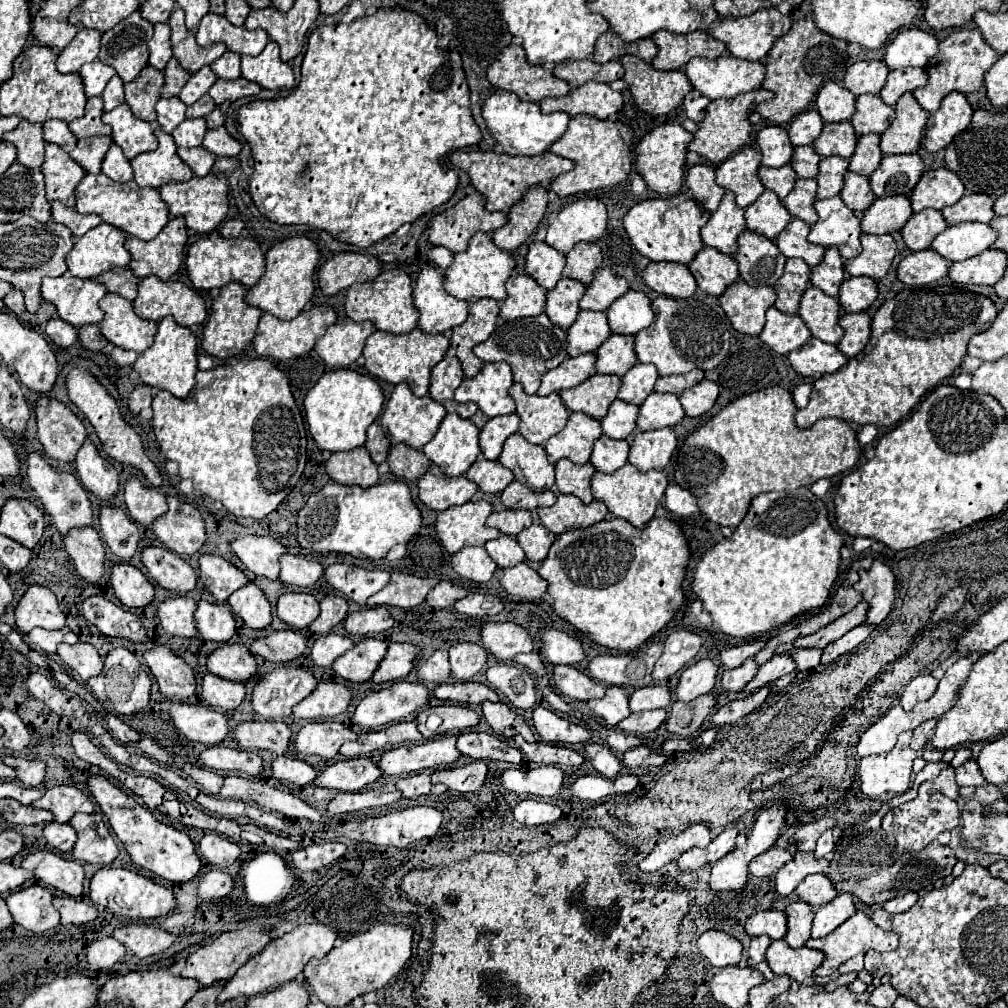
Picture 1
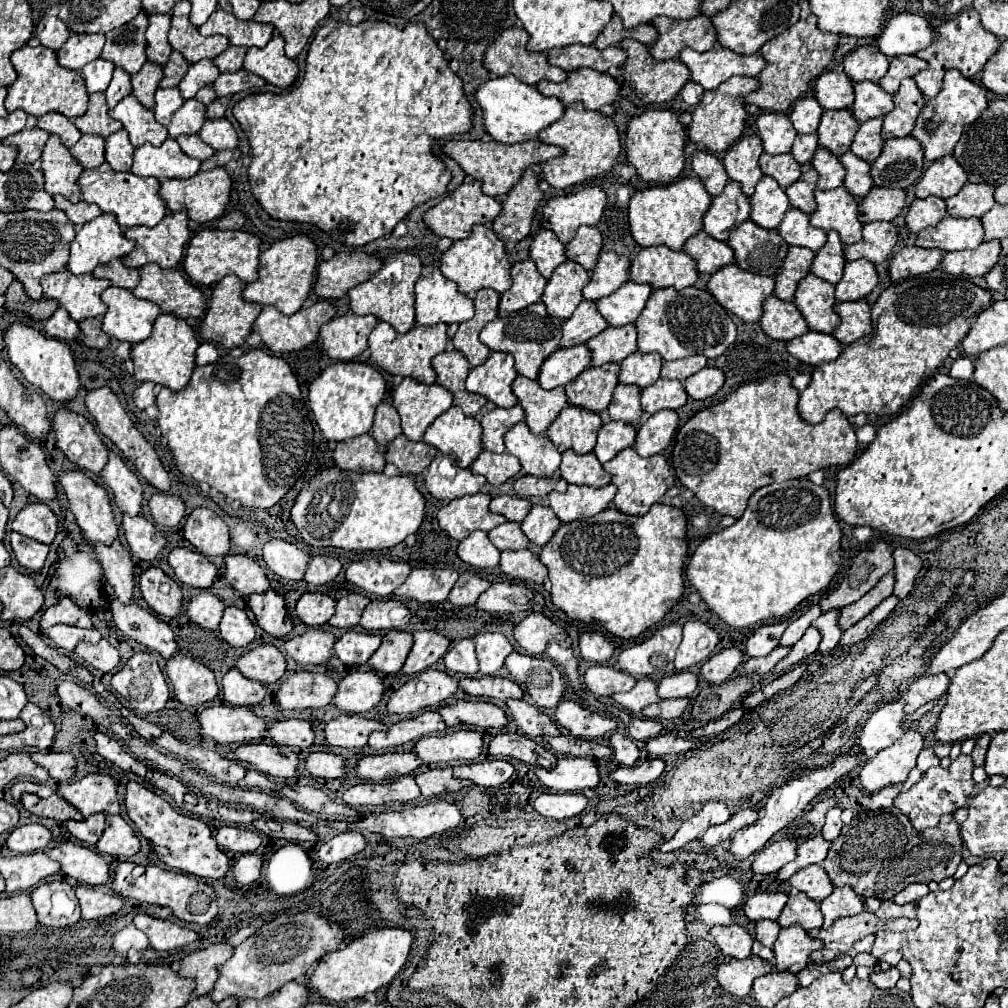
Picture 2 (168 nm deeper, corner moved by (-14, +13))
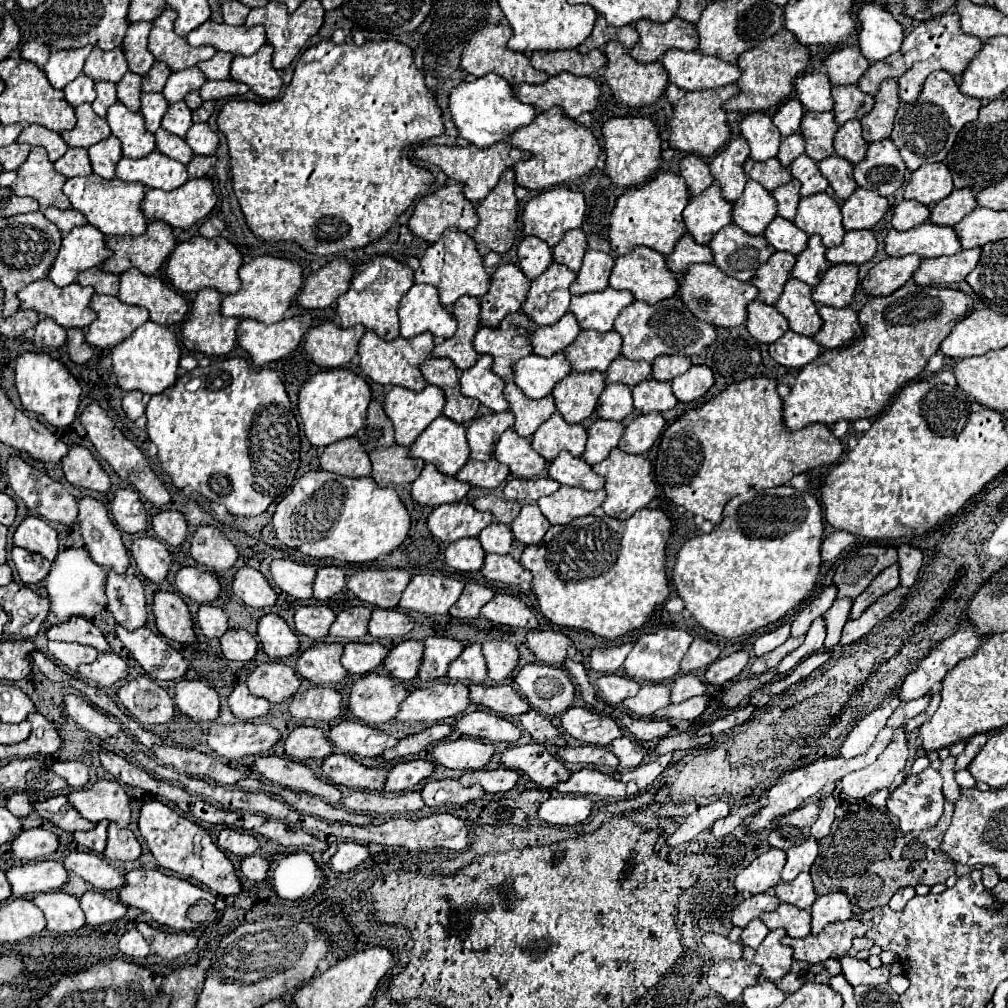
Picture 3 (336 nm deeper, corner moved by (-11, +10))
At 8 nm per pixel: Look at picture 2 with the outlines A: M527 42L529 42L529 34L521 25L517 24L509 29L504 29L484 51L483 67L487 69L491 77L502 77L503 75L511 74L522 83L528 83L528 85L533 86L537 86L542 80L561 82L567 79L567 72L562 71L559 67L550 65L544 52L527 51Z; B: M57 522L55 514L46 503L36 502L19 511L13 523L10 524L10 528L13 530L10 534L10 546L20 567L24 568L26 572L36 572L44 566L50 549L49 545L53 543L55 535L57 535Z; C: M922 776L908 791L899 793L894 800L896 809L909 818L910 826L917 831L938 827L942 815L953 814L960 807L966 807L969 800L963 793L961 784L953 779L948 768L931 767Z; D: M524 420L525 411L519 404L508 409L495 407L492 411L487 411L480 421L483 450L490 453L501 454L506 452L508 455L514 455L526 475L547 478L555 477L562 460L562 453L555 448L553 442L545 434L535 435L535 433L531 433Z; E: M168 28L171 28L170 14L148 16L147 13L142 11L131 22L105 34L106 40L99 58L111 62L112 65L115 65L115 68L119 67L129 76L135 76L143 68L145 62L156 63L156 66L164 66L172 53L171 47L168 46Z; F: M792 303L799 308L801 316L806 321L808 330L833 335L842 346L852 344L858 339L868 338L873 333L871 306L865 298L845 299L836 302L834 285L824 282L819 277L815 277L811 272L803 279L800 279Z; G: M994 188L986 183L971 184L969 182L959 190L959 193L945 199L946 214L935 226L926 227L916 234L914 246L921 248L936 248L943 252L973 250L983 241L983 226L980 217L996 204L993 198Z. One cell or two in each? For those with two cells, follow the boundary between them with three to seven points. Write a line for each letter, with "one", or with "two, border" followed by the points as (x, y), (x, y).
A: one
B: two, border (13, 532), (18, 532), (29, 538), (35, 538), (48, 546)
C: one
D: two, border (523, 422), (517, 422), (504, 434), (505, 451)
E: two, border (148, 16), (144, 30), (145, 46), (143, 48), (147, 61)
F: two, border (836, 302), (833, 305), (833, 310), (838, 315), (839, 321), (830, 334)
G: two, border (946, 214), (955, 217), (979, 218)

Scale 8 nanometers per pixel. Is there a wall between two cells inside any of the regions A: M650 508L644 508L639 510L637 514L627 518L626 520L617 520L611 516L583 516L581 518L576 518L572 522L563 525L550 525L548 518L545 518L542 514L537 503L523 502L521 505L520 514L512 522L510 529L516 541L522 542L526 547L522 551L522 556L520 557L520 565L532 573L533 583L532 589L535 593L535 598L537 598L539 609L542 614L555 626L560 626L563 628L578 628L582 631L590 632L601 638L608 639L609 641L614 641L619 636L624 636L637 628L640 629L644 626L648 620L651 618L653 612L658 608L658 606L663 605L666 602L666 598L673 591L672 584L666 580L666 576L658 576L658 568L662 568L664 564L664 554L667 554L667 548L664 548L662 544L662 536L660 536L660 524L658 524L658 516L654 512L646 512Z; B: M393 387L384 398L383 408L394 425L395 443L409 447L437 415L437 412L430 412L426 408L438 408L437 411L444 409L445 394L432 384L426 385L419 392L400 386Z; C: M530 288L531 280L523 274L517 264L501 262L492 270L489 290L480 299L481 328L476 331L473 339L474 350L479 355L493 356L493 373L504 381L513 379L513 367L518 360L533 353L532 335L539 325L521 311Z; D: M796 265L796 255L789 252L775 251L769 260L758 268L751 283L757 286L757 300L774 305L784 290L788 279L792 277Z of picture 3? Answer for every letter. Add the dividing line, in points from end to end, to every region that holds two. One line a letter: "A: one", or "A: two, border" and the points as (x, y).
A: two, border (550, 525), (540, 542), (526, 546)
B: one
C: two, border (520, 311), (509, 313), (496, 325), (481, 326)
D: one

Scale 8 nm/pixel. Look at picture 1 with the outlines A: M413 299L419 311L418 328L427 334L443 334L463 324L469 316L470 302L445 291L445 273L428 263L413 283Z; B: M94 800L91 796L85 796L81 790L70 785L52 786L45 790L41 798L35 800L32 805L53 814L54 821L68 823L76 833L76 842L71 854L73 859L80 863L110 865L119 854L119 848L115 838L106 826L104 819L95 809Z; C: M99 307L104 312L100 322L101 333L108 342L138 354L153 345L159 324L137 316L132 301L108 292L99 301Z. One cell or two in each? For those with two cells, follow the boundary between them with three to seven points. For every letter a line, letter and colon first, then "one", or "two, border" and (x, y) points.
A: one
B: two, border (95, 811), (77, 812), (68, 822)
C: one

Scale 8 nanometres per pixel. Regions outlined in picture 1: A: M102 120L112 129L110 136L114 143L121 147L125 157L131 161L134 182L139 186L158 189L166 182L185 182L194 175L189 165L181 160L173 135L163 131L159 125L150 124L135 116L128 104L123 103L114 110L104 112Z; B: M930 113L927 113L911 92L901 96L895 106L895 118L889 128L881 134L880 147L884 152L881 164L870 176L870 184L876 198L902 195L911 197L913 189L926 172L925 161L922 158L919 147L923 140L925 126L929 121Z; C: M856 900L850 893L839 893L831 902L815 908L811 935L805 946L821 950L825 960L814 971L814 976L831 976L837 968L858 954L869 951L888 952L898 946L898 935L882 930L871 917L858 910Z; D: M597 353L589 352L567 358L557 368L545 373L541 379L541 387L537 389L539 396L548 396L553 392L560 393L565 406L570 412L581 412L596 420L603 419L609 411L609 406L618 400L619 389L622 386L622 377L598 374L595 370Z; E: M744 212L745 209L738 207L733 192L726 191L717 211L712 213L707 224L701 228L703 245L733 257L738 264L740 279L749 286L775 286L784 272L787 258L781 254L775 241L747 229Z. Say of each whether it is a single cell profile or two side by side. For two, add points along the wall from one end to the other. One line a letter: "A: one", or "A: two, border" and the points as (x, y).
A: two, border (153, 124), (152, 128), (157, 140), (156, 148), (143, 151), (130, 160)
B: two, border (918, 152), (901, 153), (884, 154)
C: two, border (858, 911), (855, 911), (822, 937), (810, 938)
D: two, border (596, 373), (593, 373), (582, 383), (559, 392)
E: two, border (747, 230), (737, 239), (738, 248), (732, 256)

